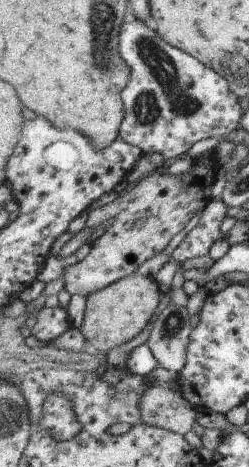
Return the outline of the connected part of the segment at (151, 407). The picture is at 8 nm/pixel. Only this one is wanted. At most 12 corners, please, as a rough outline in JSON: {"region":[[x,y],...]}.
{"region":[[164,384],[140,401],[142,421],[180,435],[199,410]]}

